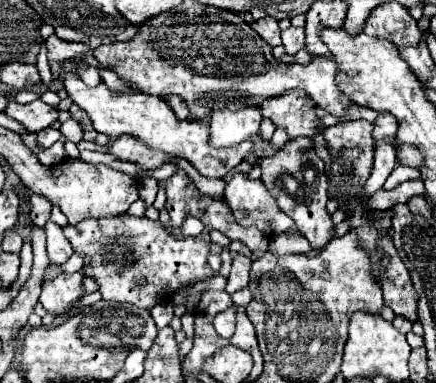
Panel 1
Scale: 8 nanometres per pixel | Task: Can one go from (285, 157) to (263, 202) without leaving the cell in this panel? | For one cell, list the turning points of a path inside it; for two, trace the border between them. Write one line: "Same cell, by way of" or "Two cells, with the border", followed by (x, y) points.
Two cells, with the border (260, 179), (263, 185), (266, 185), (269, 193), (275, 197), (279, 209), (282, 209), (283, 213), (291, 217), (294, 224)

